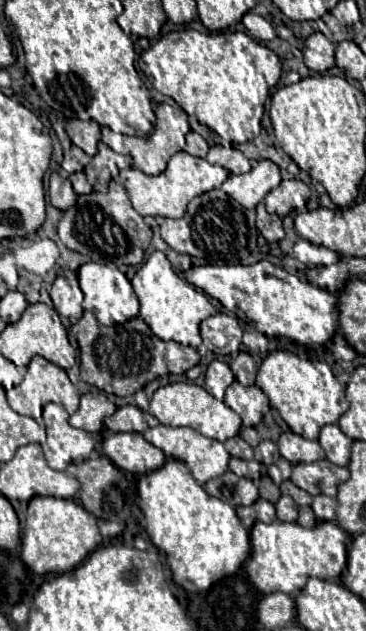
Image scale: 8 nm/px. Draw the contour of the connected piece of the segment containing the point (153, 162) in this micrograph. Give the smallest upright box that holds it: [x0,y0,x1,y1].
[102,103,190,175]

